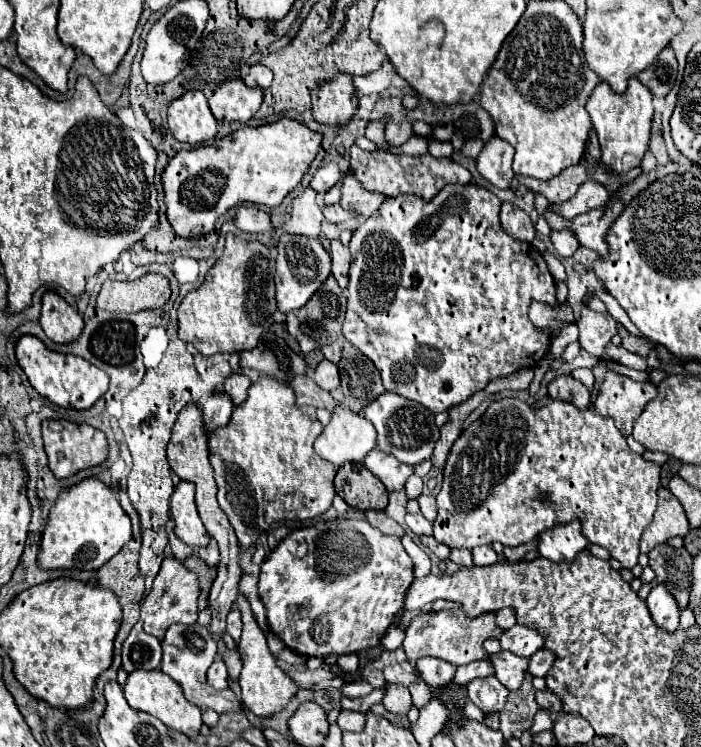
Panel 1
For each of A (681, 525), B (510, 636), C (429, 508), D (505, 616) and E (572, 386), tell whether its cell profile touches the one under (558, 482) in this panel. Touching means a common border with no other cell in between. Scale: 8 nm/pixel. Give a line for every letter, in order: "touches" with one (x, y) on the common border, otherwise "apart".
A: touches (650, 520)
B: apart
C: touches (436, 509)
D: apart
E: touches (568, 401)

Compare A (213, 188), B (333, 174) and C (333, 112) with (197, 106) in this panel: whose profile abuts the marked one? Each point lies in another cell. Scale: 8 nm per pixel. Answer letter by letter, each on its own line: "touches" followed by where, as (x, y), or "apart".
A: touches (199, 145)
B: apart
C: apart

